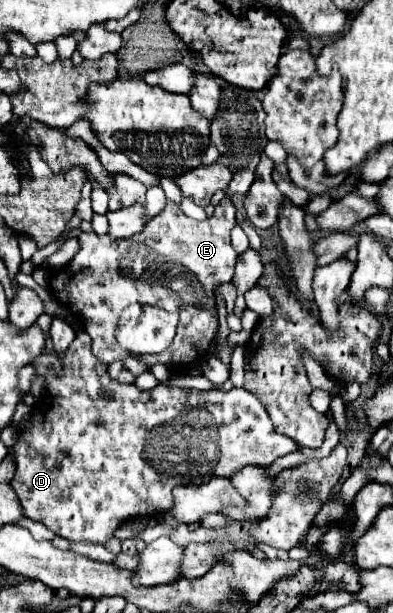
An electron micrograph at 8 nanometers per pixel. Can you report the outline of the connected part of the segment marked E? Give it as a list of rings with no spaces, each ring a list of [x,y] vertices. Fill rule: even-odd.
[[[223,197],[215,207],[215,213],[205,221],[187,217],[177,203],[169,201],[159,215],[147,221],[141,233],[129,239],[111,239],[109,233],[81,233],[79,251],[63,269],[53,273],[49,281],[51,291],[61,305],[81,319],[81,323],[85,319],[83,325],[93,339],[93,355],[97,355],[99,361],[111,363],[121,357],[132,356],[129,355],[132,352],[139,356],[141,363],[147,365],[169,365],[171,361],[171,365],[191,365],[197,361],[197,353],[201,355],[209,349],[209,343],[217,331],[213,289],[217,283],[231,281],[239,257],[229,239],[233,227],[235,205],[229,197]],[[145,253],[163,253],[163,261],[151,261],[151,255]],[[131,305],[151,305],[179,313],[177,335],[169,349],[129,349],[117,343],[115,331],[119,319]]]

